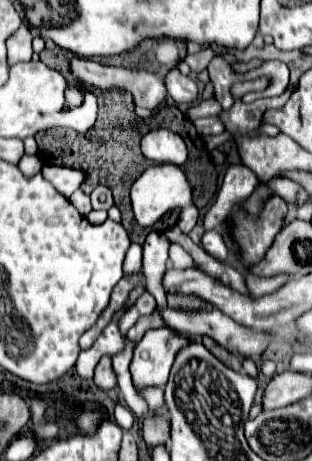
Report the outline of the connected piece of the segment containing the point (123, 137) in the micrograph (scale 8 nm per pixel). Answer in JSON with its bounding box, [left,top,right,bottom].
[35,88,149,242]

